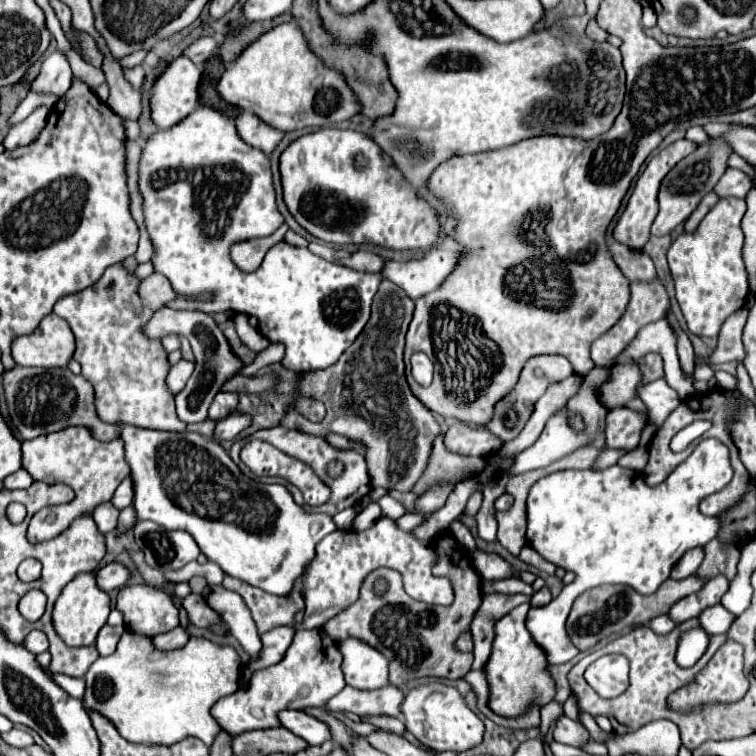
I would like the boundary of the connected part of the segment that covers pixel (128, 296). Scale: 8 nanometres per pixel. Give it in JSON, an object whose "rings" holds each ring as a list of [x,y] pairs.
{"rings":[[[110,266],[100,282],[94,286],[88,286],[76,294],[68,294],[68,298],[60,298],[54,304],[54,312],[64,318],[74,334],[76,350],[74,360],[82,366],[82,376],[94,386],[94,406],[96,414],[102,422],[132,424],[142,426],[150,430],[168,430],[168,432],[182,432],[186,428],[184,422],[176,418],[174,410],[174,396],[168,392],[166,386],[166,374],[170,370],[170,364],[166,360],[166,352],[160,344],[160,340],[146,340],[144,334],[140,334],[142,322],[146,322],[152,316],[152,310],[146,310],[140,306],[140,300],[136,298],[136,286],[140,284],[138,278],[134,278],[130,272],[124,270],[124,266]]]}

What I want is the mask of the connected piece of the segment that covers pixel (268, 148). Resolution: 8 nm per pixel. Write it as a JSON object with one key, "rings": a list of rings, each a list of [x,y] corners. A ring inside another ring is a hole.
{"rings":[[[242,112],[240,116],[236,116],[234,124],[236,124],[238,136],[248,146],[264,150],[266,154],[270,154],[276,148],[276,144],[280,142],[280,138],[284,136],[278,130],[272,130],[270,126],[264,126],[264,122],[260,122],[260,118],[256,118],[254,114],[248,114],[248,112]]]}

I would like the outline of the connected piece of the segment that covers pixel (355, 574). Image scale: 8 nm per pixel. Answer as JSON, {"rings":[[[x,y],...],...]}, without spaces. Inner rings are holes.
{"rings":[[[380,518],[370,530],[366,532],[354,532],[354,530],[336,530],[328,534],[316,548],[314,562],[306,568],[304,574],[304,620],[294,624],[294,630],[304,628],[318,628],[326,624],[332,616],[348,608],[358,598],[358,590],[362,586],[362,580],[366,574],[380,566],[388,566],[398,570],[404,576],[406,592],[408,596],[426,602],[426,604],[450,604],[454,600],[452,584],[448,578],[436,578],[432,576],[432,564],[436,560],[436,554],[432,552],[430,542],[418,540],[410,536],[410,532],[404,532],[396,528],[394,520]]]}

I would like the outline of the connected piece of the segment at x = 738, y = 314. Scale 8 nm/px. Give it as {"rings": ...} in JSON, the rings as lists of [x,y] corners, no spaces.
{"rings":[[[748,308],[736,310],[728,322],[722,324],[718,334],[718,346],[714,348],[708,360],[700,360],[702,364],[722,364],[722,362],[742,362],[744,360],[744,344],[742,344],[742,328],[748,320]]]}

